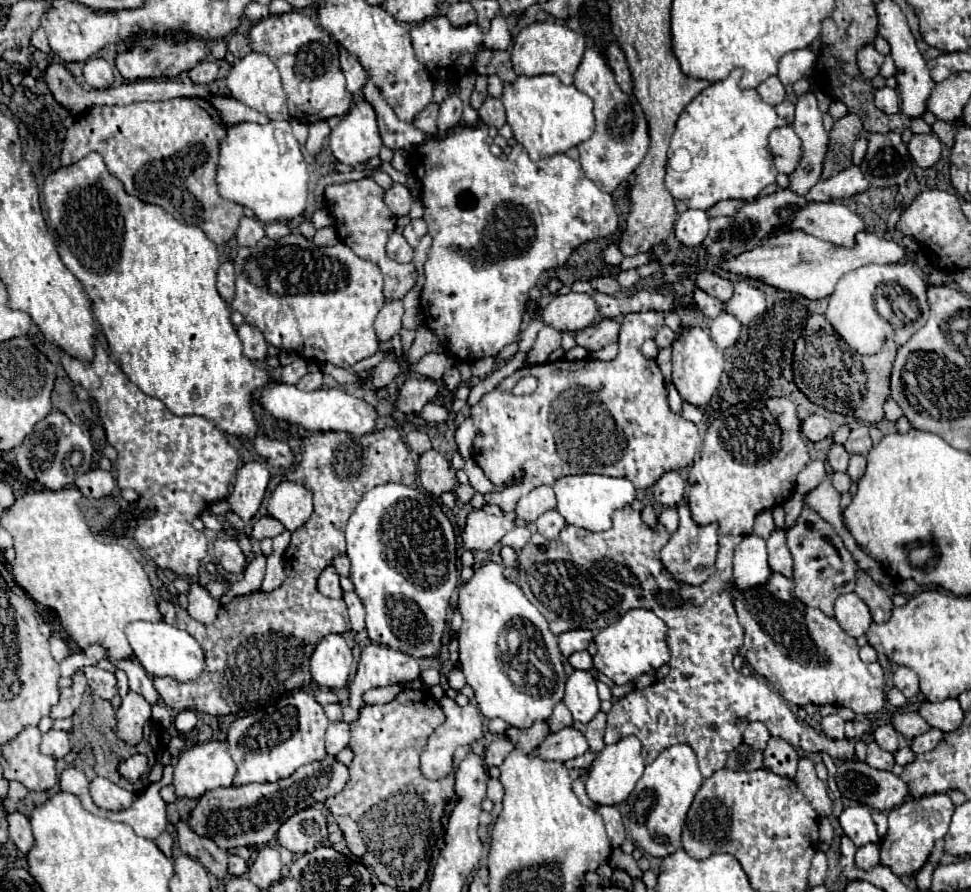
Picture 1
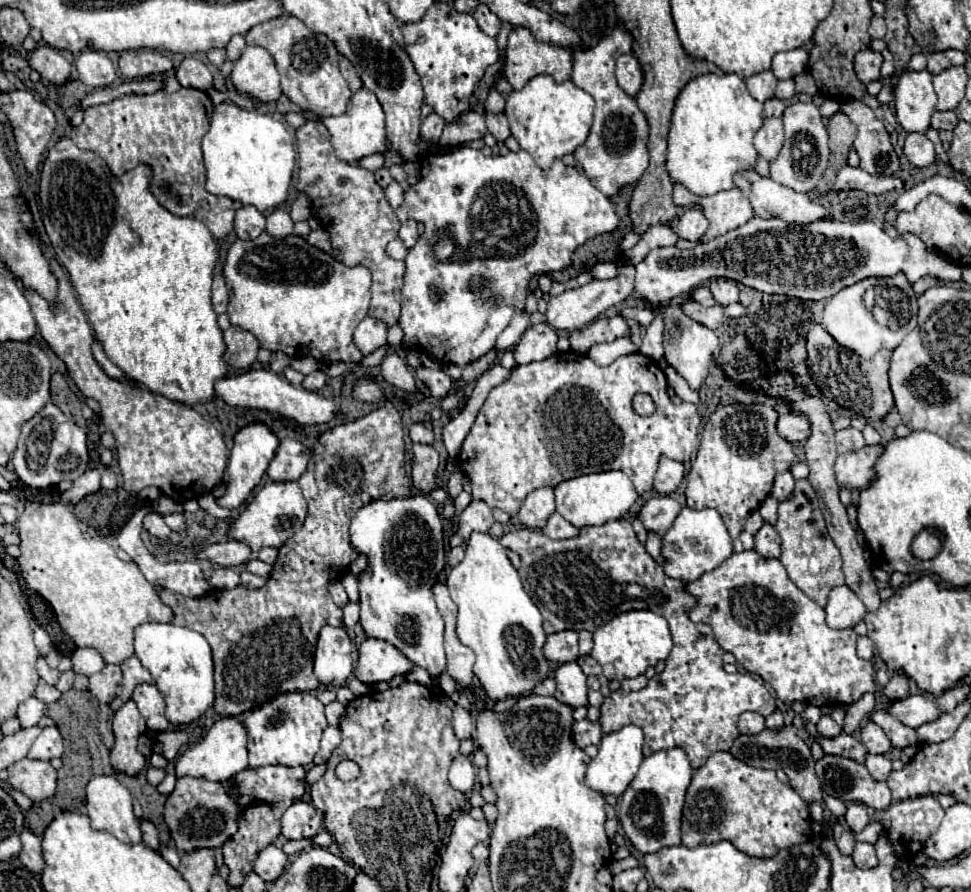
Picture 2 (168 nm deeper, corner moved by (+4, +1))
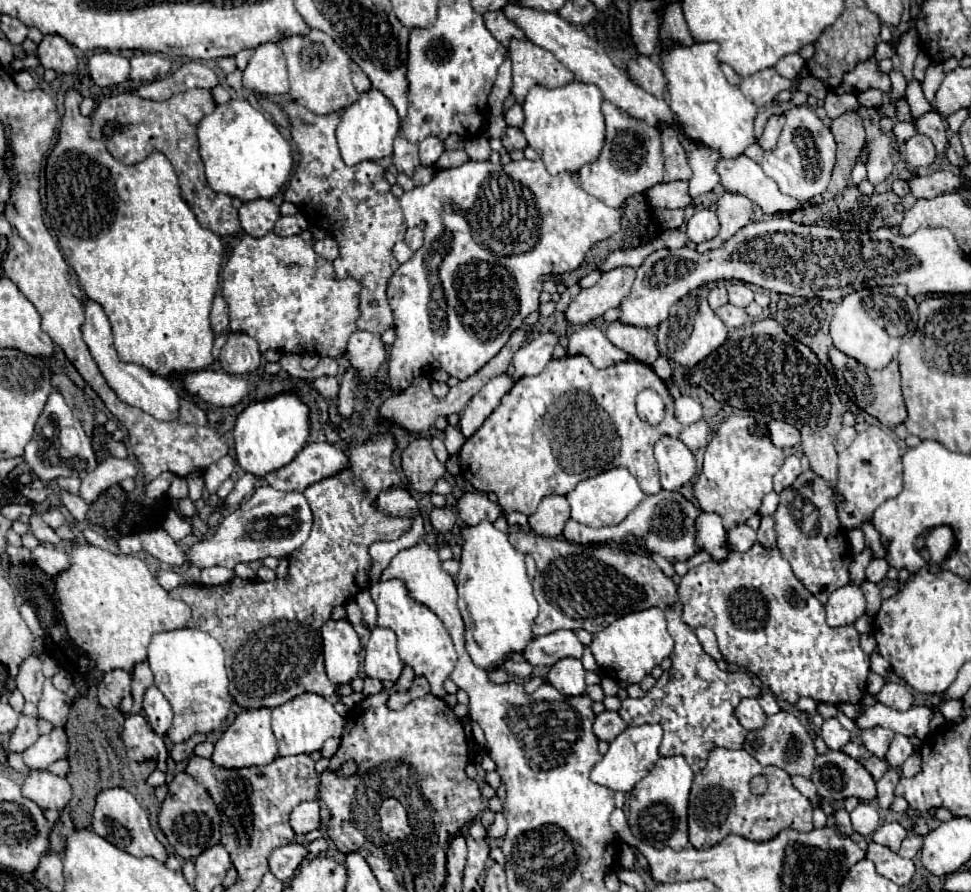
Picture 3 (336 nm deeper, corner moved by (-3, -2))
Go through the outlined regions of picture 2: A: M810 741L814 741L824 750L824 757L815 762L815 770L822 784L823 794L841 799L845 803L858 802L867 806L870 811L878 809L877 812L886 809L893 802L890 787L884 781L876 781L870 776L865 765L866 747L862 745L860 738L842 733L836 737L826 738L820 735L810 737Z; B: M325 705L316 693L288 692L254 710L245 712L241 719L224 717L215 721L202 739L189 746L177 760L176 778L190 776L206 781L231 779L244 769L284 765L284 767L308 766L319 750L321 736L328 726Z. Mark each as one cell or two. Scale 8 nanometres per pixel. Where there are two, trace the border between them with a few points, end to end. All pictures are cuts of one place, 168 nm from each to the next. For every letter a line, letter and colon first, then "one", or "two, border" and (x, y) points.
A: two, border (824, 754), (846, 756), (864, 763)
B: two, border (241, 719), (240, 722), (245, 729), (248, 767)

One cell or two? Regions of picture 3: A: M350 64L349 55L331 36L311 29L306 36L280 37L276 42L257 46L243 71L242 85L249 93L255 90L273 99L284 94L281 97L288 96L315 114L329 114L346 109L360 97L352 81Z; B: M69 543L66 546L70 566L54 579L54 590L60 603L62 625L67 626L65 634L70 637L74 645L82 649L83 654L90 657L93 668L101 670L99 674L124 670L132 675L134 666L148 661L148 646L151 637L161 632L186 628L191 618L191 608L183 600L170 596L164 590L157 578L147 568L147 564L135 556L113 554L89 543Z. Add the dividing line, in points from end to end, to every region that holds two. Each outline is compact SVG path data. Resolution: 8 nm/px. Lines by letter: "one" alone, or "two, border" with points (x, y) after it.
A: two, border (276, 42), (284, 55), (286, 63), (289, 83), (288, 95)
B: one

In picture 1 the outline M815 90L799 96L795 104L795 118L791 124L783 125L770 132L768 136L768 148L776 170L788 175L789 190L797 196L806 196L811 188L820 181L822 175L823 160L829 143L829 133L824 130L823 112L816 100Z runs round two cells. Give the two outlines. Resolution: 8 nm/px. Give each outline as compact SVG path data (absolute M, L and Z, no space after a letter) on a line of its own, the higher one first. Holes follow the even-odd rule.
M812 89L808 93L799 96L795 104L795 118L792 121L792 129L796 132L799 140L801 140L801 156L798 159L798 166L794 172L788 175L789 190L797 196L806 196L811 188L820 181L822 175L823 160L825 160L826 149L829 143L829 133L824 130L823 112L821 112L819 104L816 100L815 90Z
M787 124L772 130L767 143L776 170L786 175L794 172L801 156L801 140L792 129L792 125Z

